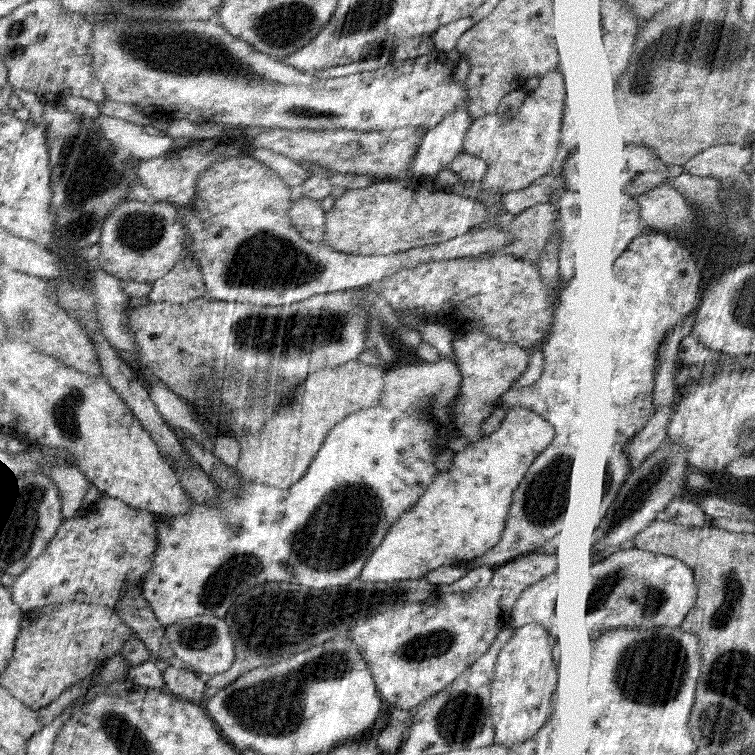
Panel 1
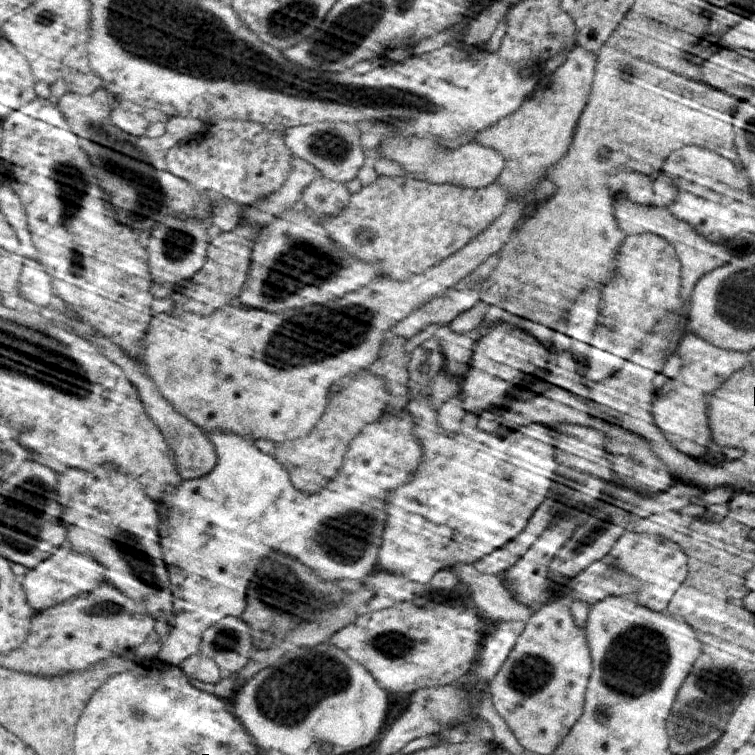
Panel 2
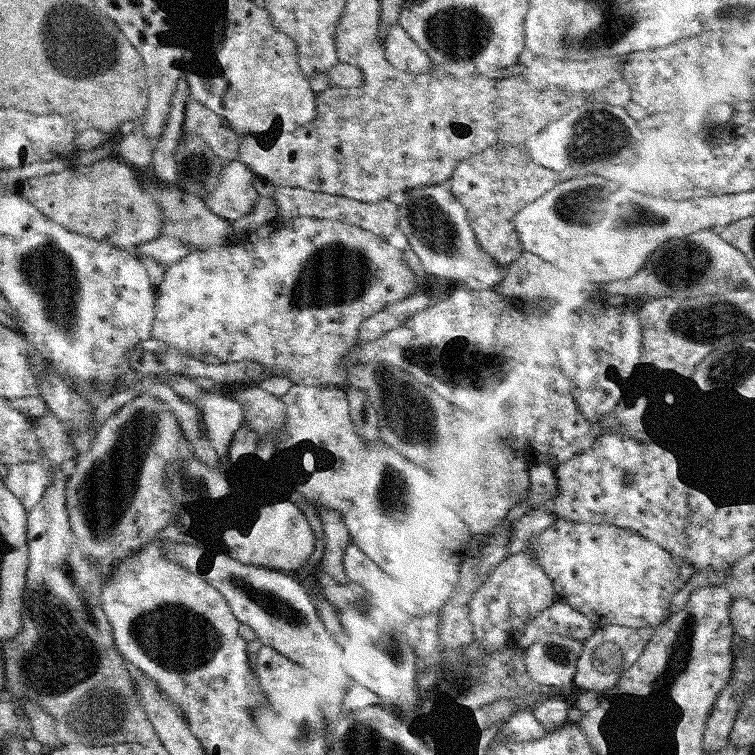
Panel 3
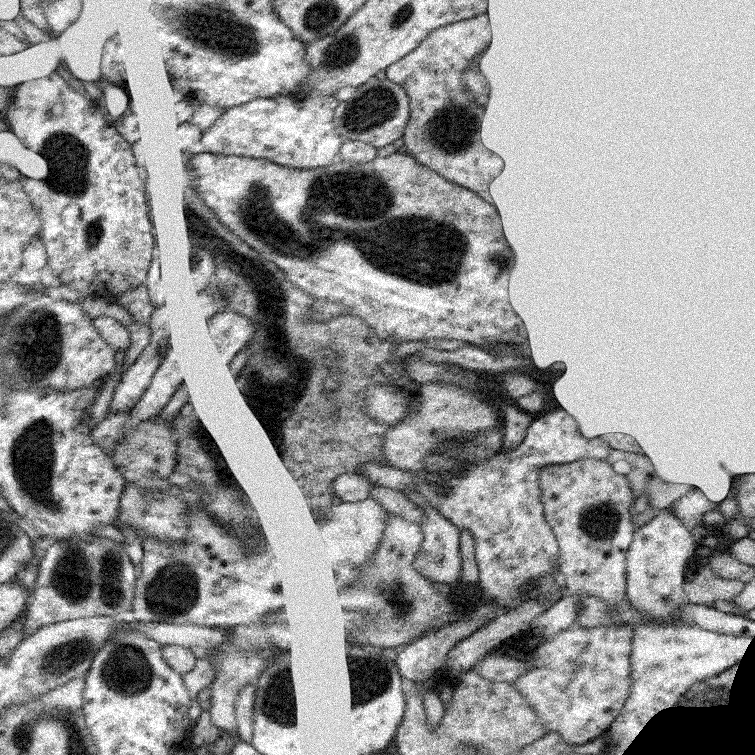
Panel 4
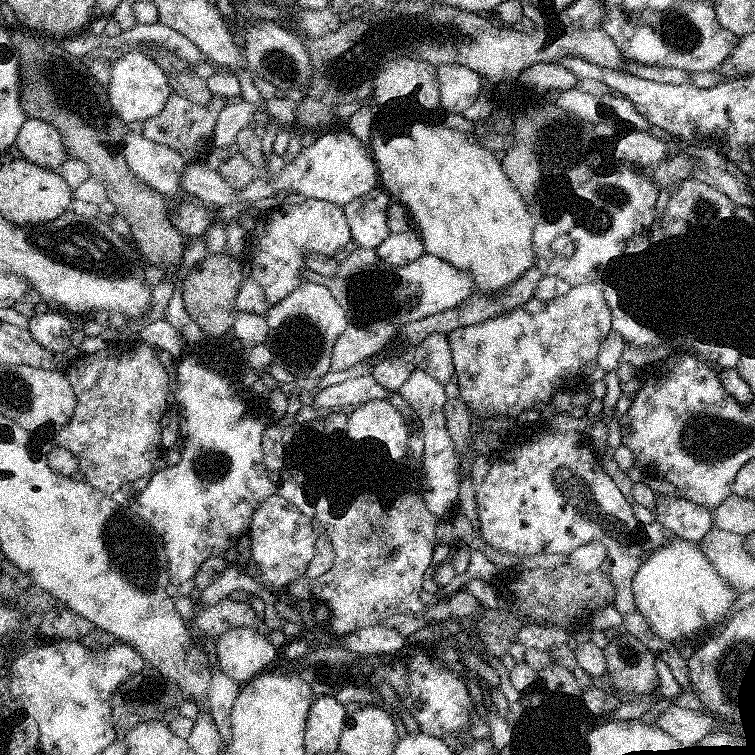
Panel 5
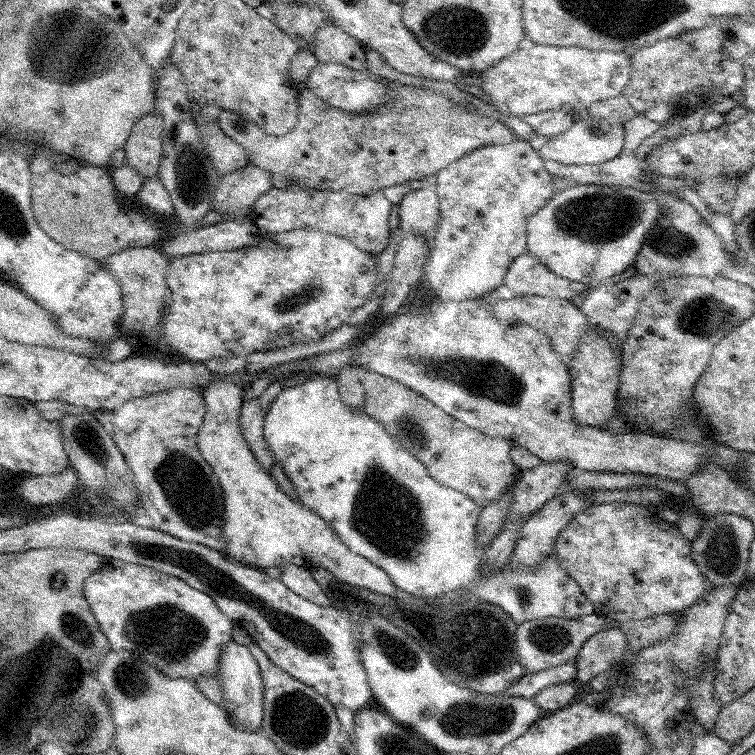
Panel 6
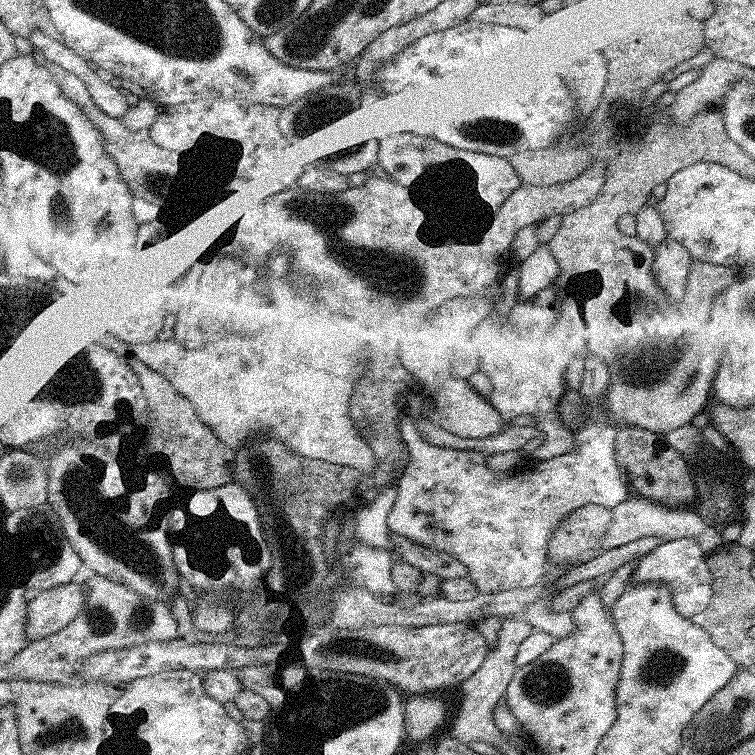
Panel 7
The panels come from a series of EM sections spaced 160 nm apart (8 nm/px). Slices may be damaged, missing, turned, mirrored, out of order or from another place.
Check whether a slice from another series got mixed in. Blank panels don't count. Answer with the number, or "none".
5

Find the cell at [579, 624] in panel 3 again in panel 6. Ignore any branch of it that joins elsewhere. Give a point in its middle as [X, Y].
[375, 496]

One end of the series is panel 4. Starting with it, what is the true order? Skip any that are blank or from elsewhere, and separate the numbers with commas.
4, 7, 2, 1, 6, 3

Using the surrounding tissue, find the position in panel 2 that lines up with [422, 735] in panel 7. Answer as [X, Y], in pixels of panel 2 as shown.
[406, 720]

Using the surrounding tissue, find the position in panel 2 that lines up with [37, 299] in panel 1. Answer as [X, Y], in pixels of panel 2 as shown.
[68, 299]

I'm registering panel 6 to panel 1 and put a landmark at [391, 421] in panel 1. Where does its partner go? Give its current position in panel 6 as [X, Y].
[341, 421]

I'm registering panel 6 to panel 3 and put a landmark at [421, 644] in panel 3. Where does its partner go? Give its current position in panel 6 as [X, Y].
[426, 637]

